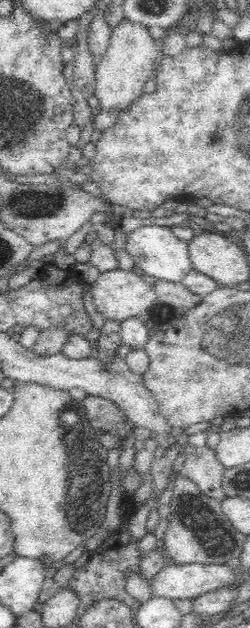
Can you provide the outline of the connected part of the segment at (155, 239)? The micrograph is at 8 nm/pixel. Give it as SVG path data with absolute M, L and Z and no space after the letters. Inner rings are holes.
M143 225L127 234L126 251L138 268L148 275L168 283L182 283L193 270L188 253L188 241L177 238L167 226Z

